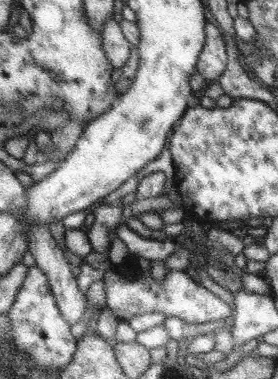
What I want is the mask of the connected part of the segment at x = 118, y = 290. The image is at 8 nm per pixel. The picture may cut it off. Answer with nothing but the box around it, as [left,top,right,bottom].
[103,259,234,327]

